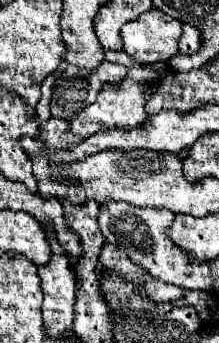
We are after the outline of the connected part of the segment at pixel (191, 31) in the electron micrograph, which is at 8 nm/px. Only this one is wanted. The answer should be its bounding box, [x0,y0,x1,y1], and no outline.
[179,23,201,53]

